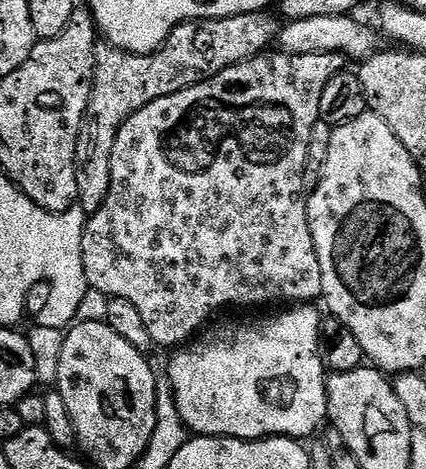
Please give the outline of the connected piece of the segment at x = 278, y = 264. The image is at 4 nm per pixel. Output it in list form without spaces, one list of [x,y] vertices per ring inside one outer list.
[[[261,54],[253,56],[252,59],[244,61],[243,64],[235,64],[226,70],[222,70],[216,76],[212,76],[208,80],[201,80],[199,84],[194,84],[190,88],[185,88],[182,92],[174,92],[170,96],[161,96],[159,100],[151,100],[145,108],[139,108],[126,123],[116,139],[114,146],[114,154],[112,155],[112,165],[110,166],[110,190],[106,194],[106,202],[100,207],[99,212],[91,213],[90,219],[86,224],[84,241],[82,242],[82,254],[84,255],[84,273],[88,279],[89,289],[93,293],[101,292],[104,296],[113,296],[114,299],[120,300],[127,307],[138,310],[138,314],[142,314],[142,322],[146,322],[146,330],[150,334],[152,344],[175,349],[177,346],[184,346],[189,343],[188,340],[215,312],[220,312],[223,308],[256,308],[259,304],[284,304],[280,306],[304,306],[309,302],[319,301],[323,297],[322,290],[322,266],[318,266],[318,254],[314,246],[314,238],[312,233],[314,225],[308,220],[308,201],[306,199],[306,191],[304,192],[304,167],[308,164],[308,151],[312,148],[312,131],[316,128],[316,123],[322,120],[322,105],[326,100],[326,93],[329,91],[330,85],[337,75],[336,64],[331,60],[333,58],[328,54],[315,54],[306,56],[293,56],[287,54],[277,54],[278,56],[270,56],[271,54]]]

